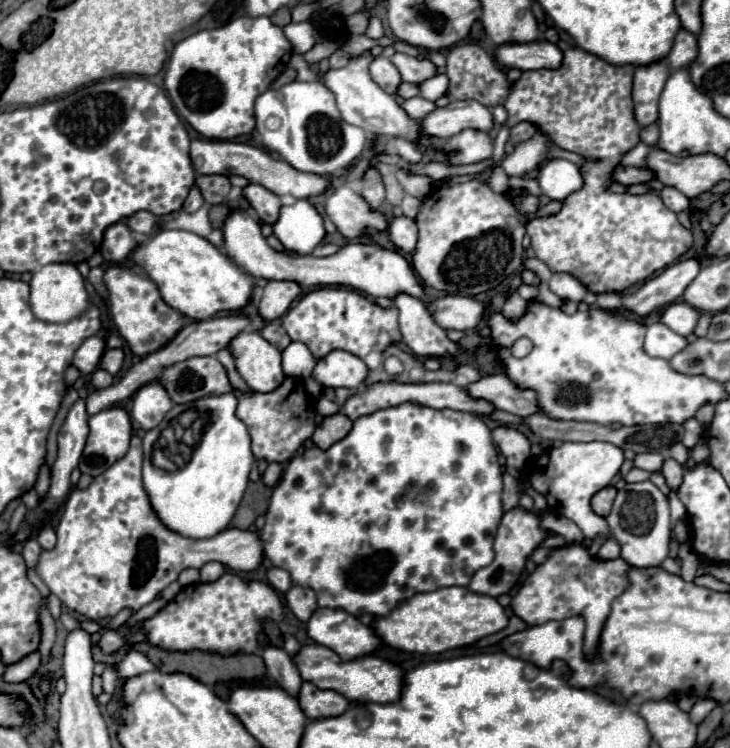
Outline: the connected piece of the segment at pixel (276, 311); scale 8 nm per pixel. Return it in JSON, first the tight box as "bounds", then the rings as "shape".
{"bounds":[260,281,302,321],"shape":[[[268,281],[264,287],[264,297],[260,301],[260,315],[266,321],[276,321],[282,317],[292,301],[302,295],[302,285],[296,285],[296,281]]]}

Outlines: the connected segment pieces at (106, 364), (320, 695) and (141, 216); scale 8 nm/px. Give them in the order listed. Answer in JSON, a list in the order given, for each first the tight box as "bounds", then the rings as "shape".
[{"bounds":[100,349,124,375],"shape":[[[108,349],[100,359],[100,369],[108,371],[110,375],[116,375],[124,363],[124,351],[122,349]]]},{"bounds":[298,683,348,719],"shape":[[[302,683],[298,703],[308,719],[336,717],[346,711],[348,699],[336,691],[322,691],[312,683]]]},{"bounds":[126,211,158,233],"shape":[[[140,211],[140,213],[134,213],[132,217],[126,219],[126,225],[132,229],[132,231],[138,231],[138,233],[150,233],[150,229],[154,227],[154,223],[158,221],[156,215],[148,213],[148,211]]]}]

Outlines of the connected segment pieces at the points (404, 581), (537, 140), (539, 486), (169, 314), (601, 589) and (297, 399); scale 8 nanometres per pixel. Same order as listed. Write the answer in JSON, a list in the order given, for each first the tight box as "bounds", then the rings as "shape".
[{"bounds":[260,403,502,617],"shape":[[[404,403],[398,407],[380,409],[376,413],[356,419],[352,431],[344,439],[334,443],[328,451],[322,451],[320,447],[310,447],[304,453],[294,455],[288,461],[278,485],[274,487],[274,493],[266,511],[266,523],[260,535],[262,535],[264,553],[272,561],[272,565],[286,569],[294,583],[314,589],[318,597],[318,607],[342,609],[350,615],[370,613],[376,617],[384,617],[398,603],[406,601],[416,593],[428,593],[440,587],[454,587],[454,585],[464,587],[480,567],[486,567],[492,563],[494,559],[492,541],[496,535],[496,527],[502,519],[500,495],[502,495],[502,473],[500,473],[498,455],[492,447],[492,433],[480,415],[452,411],[452,409],[438,411],[438,409],[430,409],[414,403]]]},{"bounds":[502,131,550,177],"shape":[[[536,131],[536,135],[524,143],[520,143],[512,155],[506,155],[502,159],[502,169],[506,171],[506,175],[516,175],[522,177],[524,173],[532,171],[546,155],[546,143],[550,139],[546,135],[542,135],[540,131]]]},{"bounds":[532,443,624,539],"shape":[[[564,443],[562,447],[550,449],[536,457],[536,483],[532,477],[532,487],[546,499],[550,499],[552,495],[552,511],[574,521],[582,529],[586,539],[594,539],[596,535],[608,535],[610,529],[606,525],[606,519],[598,517],[590,509],[590,499],[596,491],[610,485],[622,461],[624,451],[612,443]]]},{"bounds":[104,265,184,355],"shape":[[[110,265],[104,271],[104,285],[108,289],[108,301],[112,319],[116,323],[116,329],[128,343],[134,355],[148,355],[160,347],[164,347],[168,341],[172,341],[178,331],[184,325],[184,319],[178,311],[168,307],[164,299],[158,293],[158,287],[150,283],[148,277],[120,265]]]},{"bounds":[510,543,630,655],"shape":[[[568,543],[552,549],[546,561],[536,565],[532,575],[526,577],[512,597],[510,607],[514,615],[526,623],[526,627],[536,627],[546,621],[564,621],[568,617],[584,617],[584,651],[598,655],[600,633],[604,629],[604,621],[608,619],[612,601],[628,589],[628,571],[630,565],[622,557],[594,559],[582,543]]]},{"bounds":[234,377,316,463],"shape":[[[286,377],[284,383],[272,393],[252,393],[252,395],[242,395],[238,391],[234,393],[238,397],[236,415],[246,423],[252,437],[252,453],[258,459],[266,459],[270,463],[272,461],[286,463],[298,451],[298,447],[314,433],[316,427],[314,401],[304,391],[300,379]]]}]

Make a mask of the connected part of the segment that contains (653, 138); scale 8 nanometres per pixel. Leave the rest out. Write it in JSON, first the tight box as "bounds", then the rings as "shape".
{"bounds":[642,123,658,147],"shape":[[[652,123],[652,125],[648,125],[648,127],[644,127],[642,129],[642,141],[646,143],[646,145],[650,145],[650,147],[654,147],[656,143],[658,143],[658,125],[656,123]]]}

